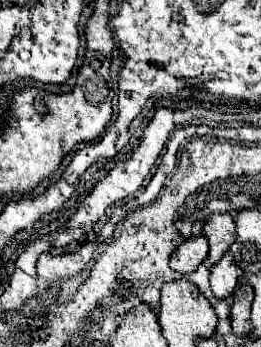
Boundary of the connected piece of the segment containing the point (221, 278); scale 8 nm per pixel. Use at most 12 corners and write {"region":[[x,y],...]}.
{"region":[[230,254],[210,268],[216,298],[228,298],[240,276]]}

